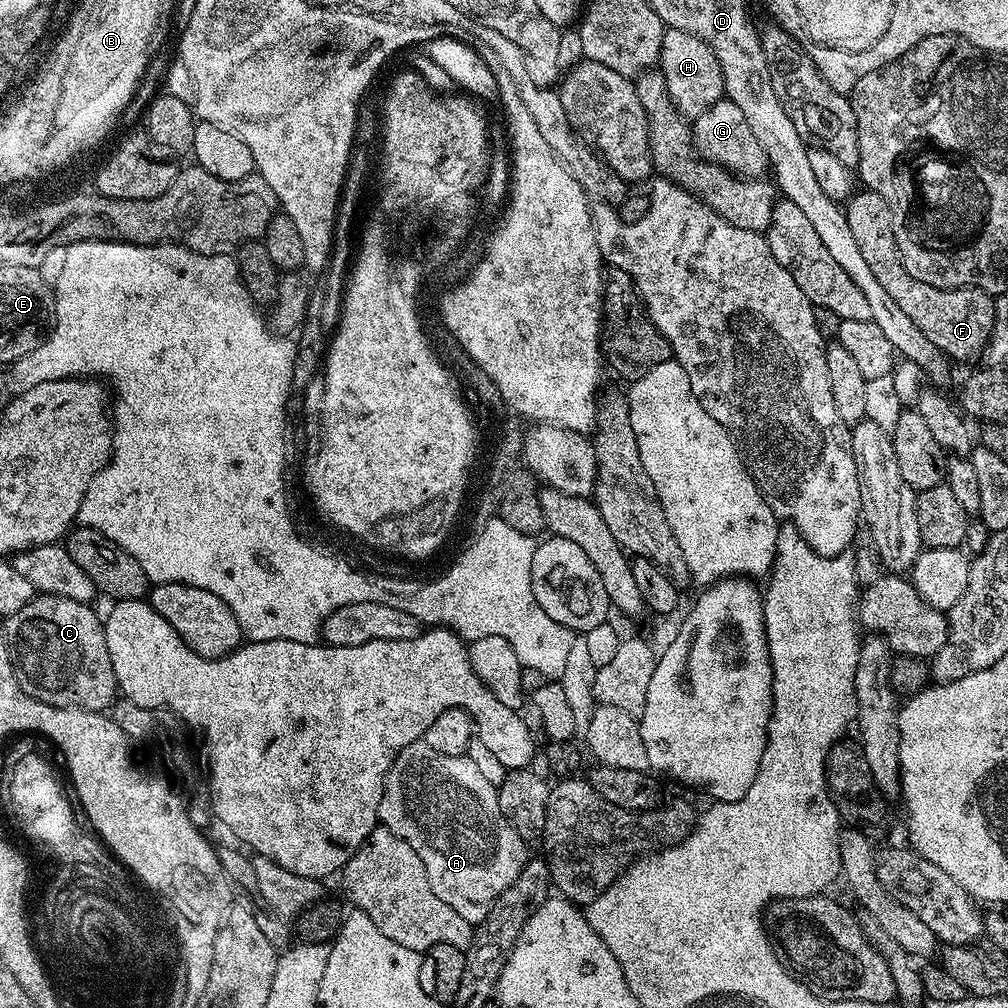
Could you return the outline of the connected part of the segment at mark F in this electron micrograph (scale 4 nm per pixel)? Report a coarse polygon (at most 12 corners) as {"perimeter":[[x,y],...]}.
{"perimeter":[[857,191],[846,211],[874,278],[945,357],[979,357],[996,308],[980,288],[910,278],[892,213]]}

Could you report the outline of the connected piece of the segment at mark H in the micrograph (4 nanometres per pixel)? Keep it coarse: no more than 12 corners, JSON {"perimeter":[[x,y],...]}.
{"perimeter":[[665,31],[658,70],[674,106],[701,116],[724,96],[714,50]]}

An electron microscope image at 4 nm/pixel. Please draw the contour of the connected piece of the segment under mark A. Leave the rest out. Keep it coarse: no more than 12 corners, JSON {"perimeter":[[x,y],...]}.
{"perimeter":[[403,748],[379,823],[474,926],[529,845],[468,755]]}

